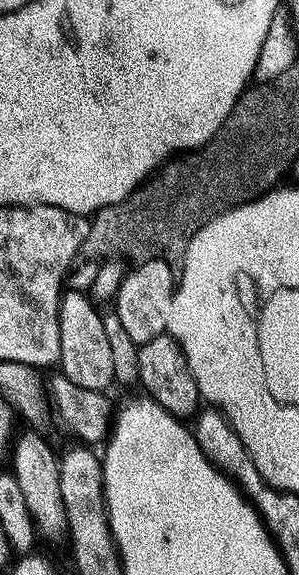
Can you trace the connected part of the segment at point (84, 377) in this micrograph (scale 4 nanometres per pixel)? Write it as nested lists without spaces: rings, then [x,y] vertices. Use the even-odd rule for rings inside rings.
[[[82,290],[63,292],[58,305],[60,321],[60,361],[66,363],[66,374],[72,385],[82,389],[92,389],[96,393],[107,390],[114,380],[112,373],[112,349],[104,330],[103,314],[94,301]],[[98,310],[98,311],[97,311]]]

